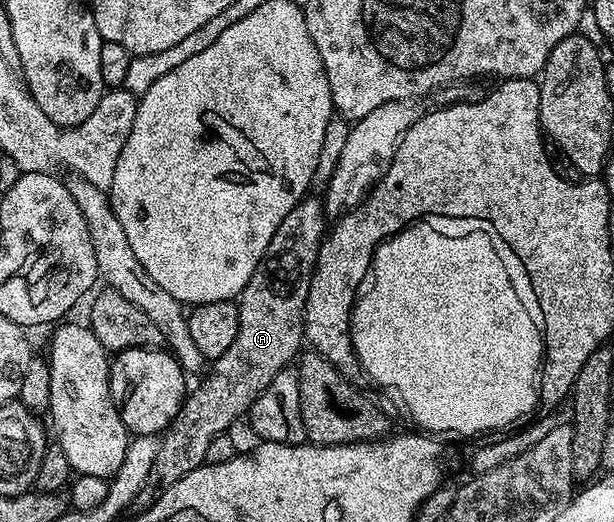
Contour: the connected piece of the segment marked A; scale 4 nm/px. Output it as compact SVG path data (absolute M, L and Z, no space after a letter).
M321 197L303 198L292 212L288 212L288 216L284 216L284 224L276 228L276 236L272 236L268 244L268 252L264 252L256 272L252 272L252 280L248 280L236 299L240 312L236 340L232 340L224 356L213 359L210 375L208 370L201 379L202 386L195 390L193 387L192 392L187 393L182 410L161 439L150 473L151 487L165 488L176 484L176 480L203 465L208 444L212 444L218 434L227 433L231 429L229 426L241 414L243 417L264 388L272 384L276 372L299 357L304 346L302 325L308 288L318 259L318 247L322 245L327 230L328 218Z

